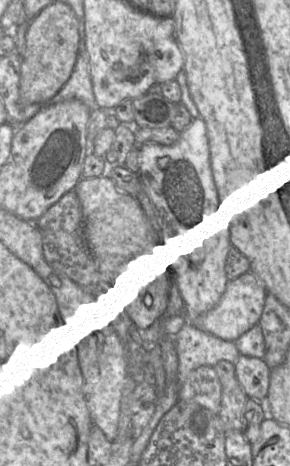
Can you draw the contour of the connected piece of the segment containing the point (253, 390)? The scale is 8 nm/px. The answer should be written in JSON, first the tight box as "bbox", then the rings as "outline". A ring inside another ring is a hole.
{"bbox":[234,355,271,398],"outline":[[[239,355],[234,362],[235,375],[248,398],[267,397],[271,370],[261,358]]]}

